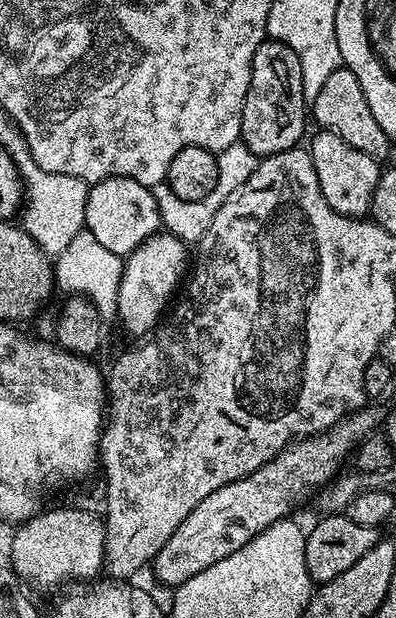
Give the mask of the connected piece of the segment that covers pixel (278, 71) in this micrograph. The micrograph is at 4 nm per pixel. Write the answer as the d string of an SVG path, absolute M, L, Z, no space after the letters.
M261 42L259 48L255 48L251 64L251 80L241 113L240 141L258 159L287 152L304 136L305 118L307 122L307 99L303 92L303 68L299 68L299 56L282 42Z

